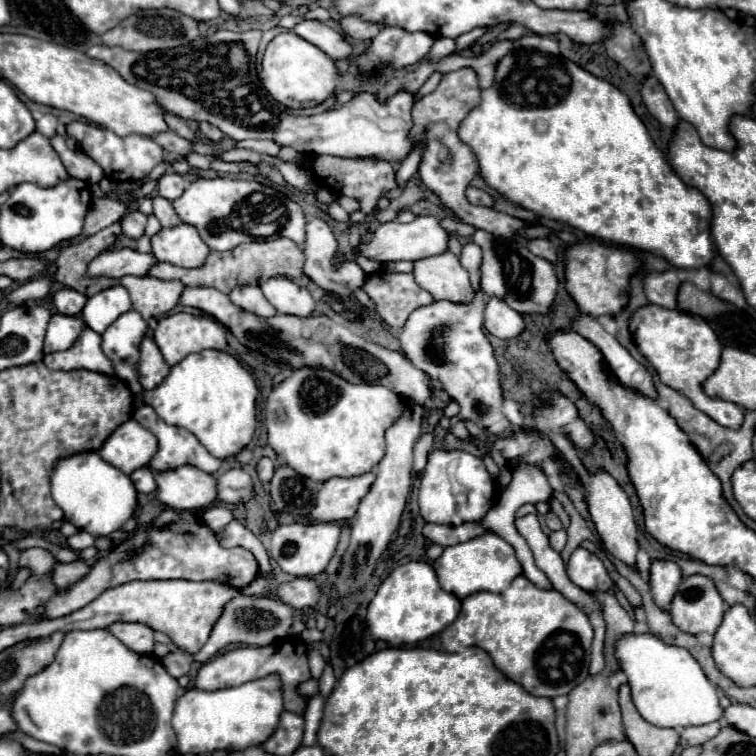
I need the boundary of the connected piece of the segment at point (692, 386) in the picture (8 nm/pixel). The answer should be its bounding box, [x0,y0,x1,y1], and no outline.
[629,305,743,429]

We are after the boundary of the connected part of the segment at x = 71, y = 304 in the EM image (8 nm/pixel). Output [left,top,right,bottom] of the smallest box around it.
[53,287,87,315]

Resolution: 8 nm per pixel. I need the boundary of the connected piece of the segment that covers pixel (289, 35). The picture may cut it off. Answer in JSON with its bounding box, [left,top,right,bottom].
[261,31,339,109]

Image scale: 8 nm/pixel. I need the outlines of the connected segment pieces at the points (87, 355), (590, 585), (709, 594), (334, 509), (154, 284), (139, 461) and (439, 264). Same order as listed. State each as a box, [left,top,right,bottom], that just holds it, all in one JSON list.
[[43,327,115,375],[567,547,613,593],[671,575,727,635],[311,473,375,521],[121,275,185,319],[97,419,157,475],[413,251,475,303]]

